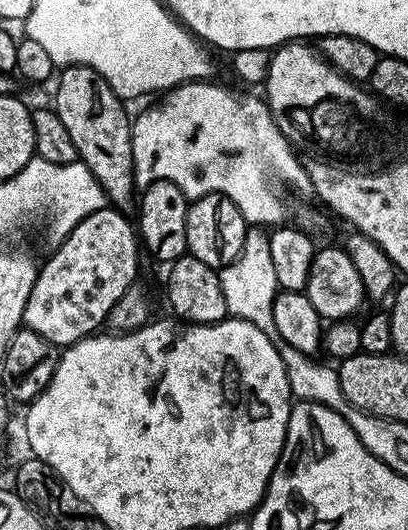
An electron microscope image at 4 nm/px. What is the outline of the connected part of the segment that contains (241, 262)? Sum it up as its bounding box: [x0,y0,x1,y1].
[219,228,278,336]

